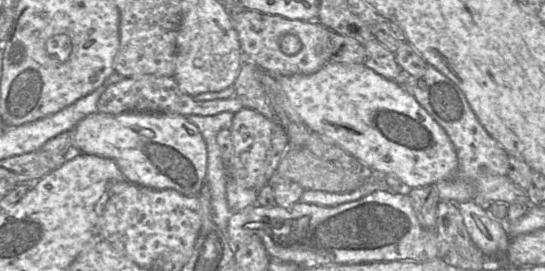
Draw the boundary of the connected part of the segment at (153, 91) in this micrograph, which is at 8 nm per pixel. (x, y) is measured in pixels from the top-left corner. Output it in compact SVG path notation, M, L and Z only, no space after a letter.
M140 75L123 78L108 86L97 102L97 111L104 114L120 115L123 113L178 114L182 116L213 116L221 112L237 113L244 108L240 99L217 99L198 102L183 93L174 77Z

